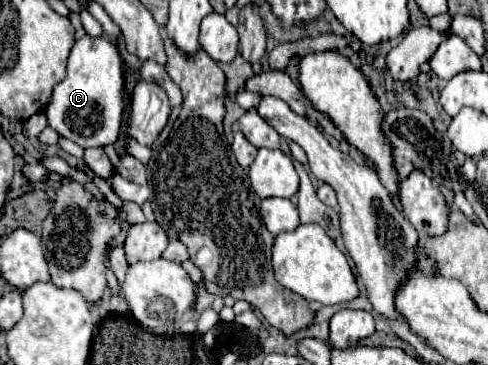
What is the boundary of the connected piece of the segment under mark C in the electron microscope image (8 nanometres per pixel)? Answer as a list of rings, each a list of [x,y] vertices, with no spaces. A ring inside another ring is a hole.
[[[80,37],[68,57],[68,73],[52,89],[46,105],[48,125],[84,149],[114,145],[122,121],[122,85],[122,59],[116,45],[106,37]]]

